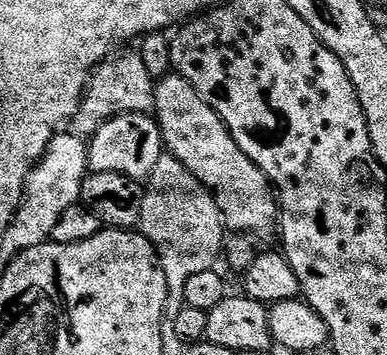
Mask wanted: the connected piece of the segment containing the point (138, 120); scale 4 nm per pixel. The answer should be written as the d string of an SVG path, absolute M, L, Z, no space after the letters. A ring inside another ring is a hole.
M128 113L107 119L88 139L88 167L100 173L124 173L145 181L156 169L164 154L162 130L157 118L150 113Z

